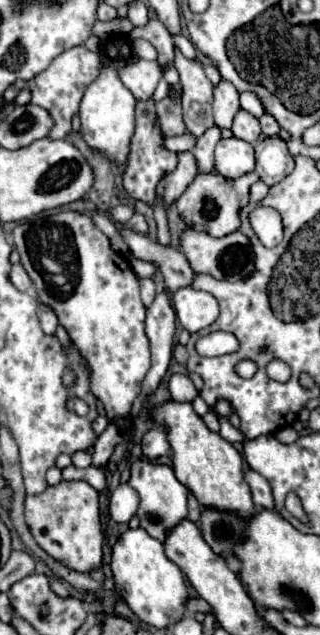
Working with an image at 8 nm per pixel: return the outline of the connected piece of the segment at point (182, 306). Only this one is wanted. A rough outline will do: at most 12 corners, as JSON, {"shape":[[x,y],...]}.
{"shape":[[189,286],[171,302],[179,324],[191,334],[219,316],[211,294]]}

